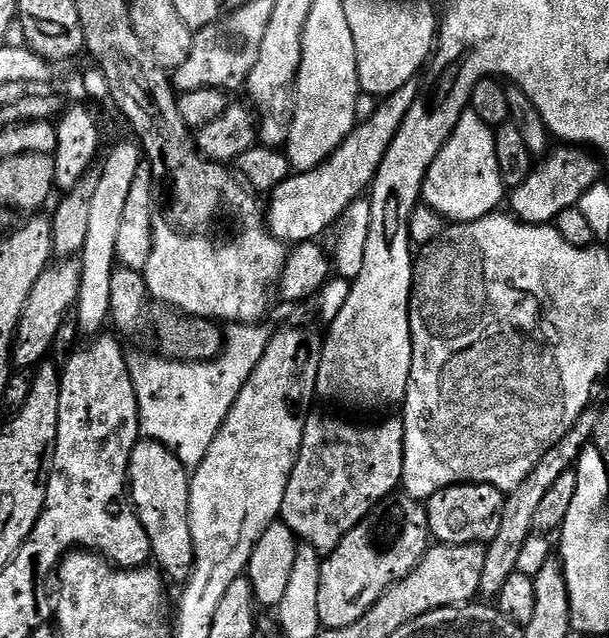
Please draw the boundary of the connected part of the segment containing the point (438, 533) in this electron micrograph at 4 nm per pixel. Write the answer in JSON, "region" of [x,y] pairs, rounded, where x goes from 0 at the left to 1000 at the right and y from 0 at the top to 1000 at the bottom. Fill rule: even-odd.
{"region":[[[759,755],[754,762],[739,762],[713,777],[700,782],[701,820],[708,829],[709,845],[731,856],[785,856],[805,853],[810,840],[816,840],[816,828],[823,828],[823,809],[829,785],[828,770],[788,755]]]}

